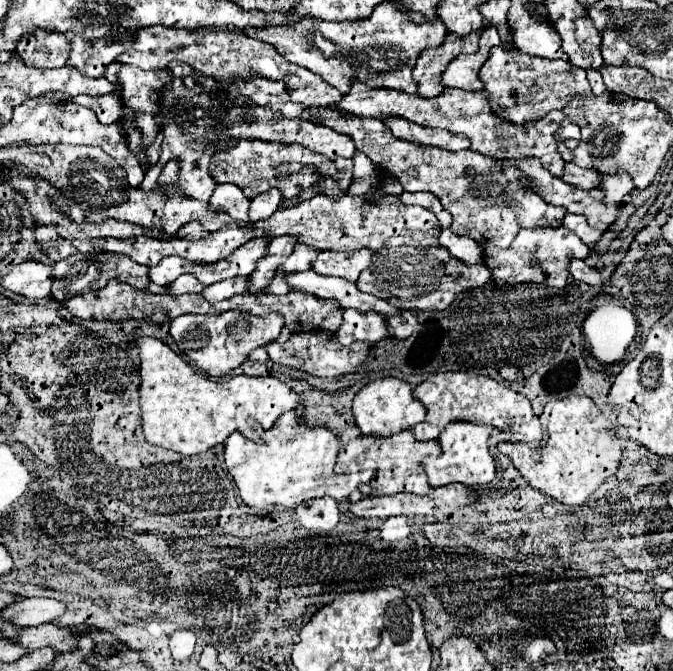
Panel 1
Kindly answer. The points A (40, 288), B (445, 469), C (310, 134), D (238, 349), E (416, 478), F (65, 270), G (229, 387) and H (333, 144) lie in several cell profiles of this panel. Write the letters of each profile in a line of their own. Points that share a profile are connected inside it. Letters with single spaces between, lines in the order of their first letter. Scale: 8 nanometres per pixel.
A
B
C H
D
E
F
G

